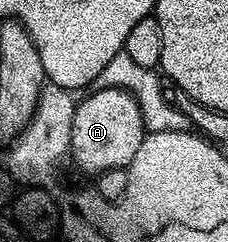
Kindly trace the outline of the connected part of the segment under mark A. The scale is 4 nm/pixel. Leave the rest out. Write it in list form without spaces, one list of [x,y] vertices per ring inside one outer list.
[[[95,88],[92,96],[80,99],[75,105],[71,131],[70,159],[83,172],[98,174],[114,168],[127,168],[136,163],[143,151],[143,115],[141,106],[131,92],[120,88]]]

